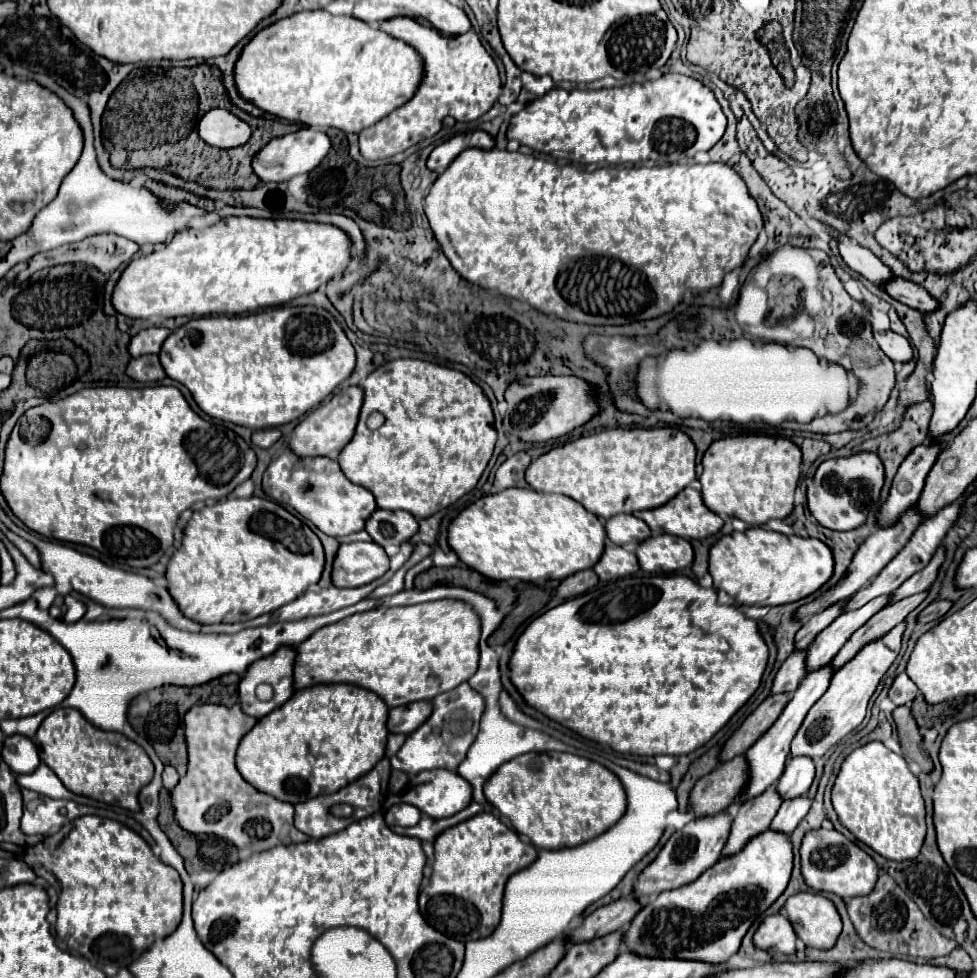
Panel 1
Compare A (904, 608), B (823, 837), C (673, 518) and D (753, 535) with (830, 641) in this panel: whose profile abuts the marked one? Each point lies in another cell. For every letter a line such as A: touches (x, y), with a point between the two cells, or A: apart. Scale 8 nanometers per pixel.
A: touches (859, 627)
B: apart
C: apart
D: apart

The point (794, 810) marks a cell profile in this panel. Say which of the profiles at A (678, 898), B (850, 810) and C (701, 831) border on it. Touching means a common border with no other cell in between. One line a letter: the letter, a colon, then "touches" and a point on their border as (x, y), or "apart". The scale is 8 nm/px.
A: touches (780, 830)
B: apart
C: apart

